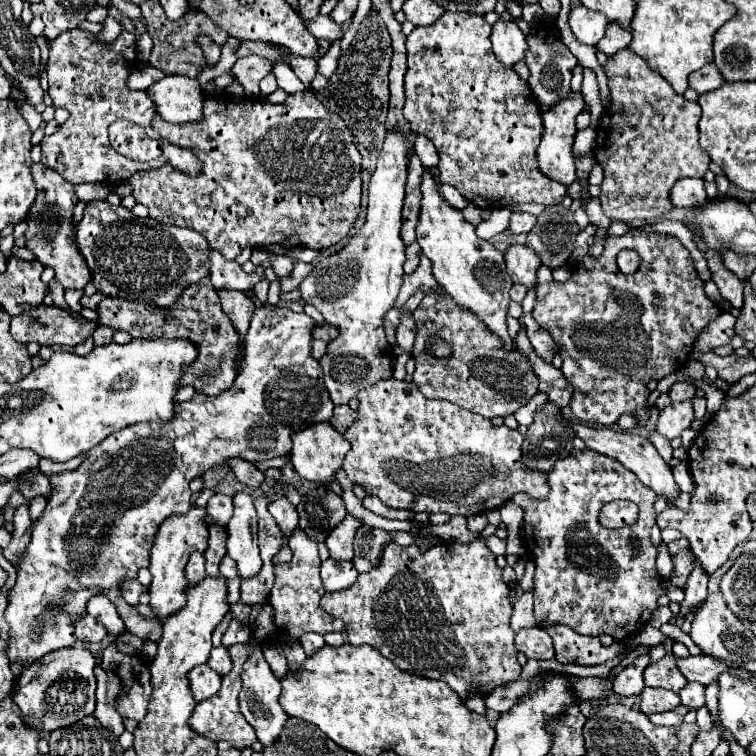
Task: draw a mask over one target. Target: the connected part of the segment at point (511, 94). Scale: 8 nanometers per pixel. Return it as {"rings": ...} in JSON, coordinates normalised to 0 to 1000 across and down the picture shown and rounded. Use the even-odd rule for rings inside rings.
{"rings":[[[587,17],[566,36],[550,36],[540,52],[540,94],[537,94],[537,139],[534,155],[553,179],[566,181],[582,205],[582,237],[603,247],[622,269],[635,276],[659,276],[675,269],[743,269],[749,250],[725,239],[712,226],[709,197],[720,168],[714,139],[701,115],[677,91],[667,91],[651,70],[651,33],[630,17]]]}

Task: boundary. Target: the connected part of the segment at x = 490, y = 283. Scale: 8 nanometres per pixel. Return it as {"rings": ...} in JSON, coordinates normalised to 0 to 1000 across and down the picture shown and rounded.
{"rings":[[[561,229],[558,239],[558,279],[556,298],[550,300],[553,321],[558,335],[571,345],[571,361],[577,361],[577,372],[590,382],[590,388],[601,396],[601,401],[630,419],[635,419],[643,433],[664,448],[667,462],[677,464],[680,451],[672,443],[669,433],[669,411],[675,403],[672,385],[677,380],[677,369],[669,361],[667,337],[651,327],[646,319],[630,313],[627,300],[614,292],[611,282],[598,276],[579,255],[574,237]]]}

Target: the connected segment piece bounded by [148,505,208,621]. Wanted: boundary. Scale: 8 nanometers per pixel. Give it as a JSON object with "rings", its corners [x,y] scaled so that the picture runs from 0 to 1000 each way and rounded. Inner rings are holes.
{"rings":[[[251,671],[246,681],[225,681],[209,700],[201,716],[198,726],[198,758],[201,758],[201,771],[196,776],[198,784],[198,800],[209,808],[209,819],[220,819],[222,813],[233,811],[238,803],[243,803],[246,795],[246,769],[243,769],[243,747],[249,745],[251,731],[265,729],[270,731],[275,721],[259,721],[259,684],[267,689],[272,684],[270,671]]]}

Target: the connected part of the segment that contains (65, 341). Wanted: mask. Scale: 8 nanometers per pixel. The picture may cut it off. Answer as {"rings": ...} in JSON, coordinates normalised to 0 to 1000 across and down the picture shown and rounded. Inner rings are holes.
{"rings":[[[50,403],[26,419],[13,425],[13,440],[26,454],[48,451],[53,456],[93,456],[122,446],[130,427],[116,425],[111,419],[98,419],[93,411],[77,403]]]}

